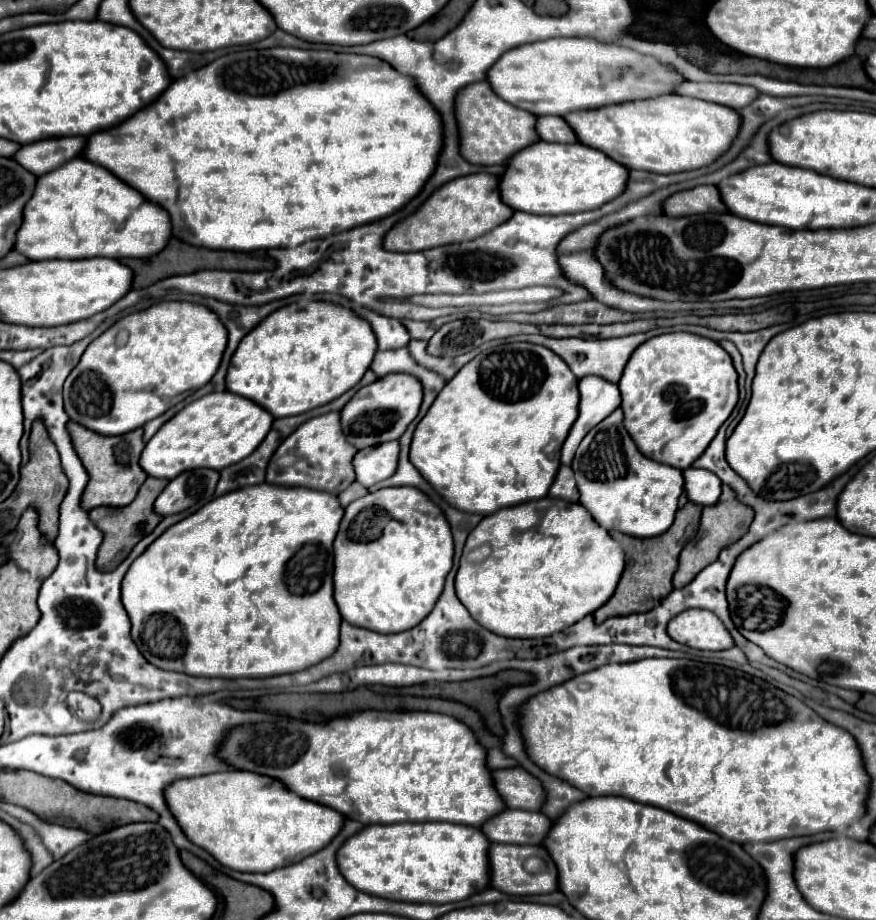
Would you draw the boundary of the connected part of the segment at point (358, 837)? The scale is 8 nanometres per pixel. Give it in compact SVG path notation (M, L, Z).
M403 822L389 826L365 826L355 836L349 836L337 850L337 866L343 878L357 890L379 898L401 902L429 902L447 904L465 900L473 892L487 888L487 848L489 840L483 838L479 828L449 824L449 822Z

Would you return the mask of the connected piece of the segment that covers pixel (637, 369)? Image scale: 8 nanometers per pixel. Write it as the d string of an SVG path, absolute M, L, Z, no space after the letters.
M691 332L661 334L643 342L619 380L625 428L637 448L653 460L687 470L715 438L737 400L737 372L731 356L713 340Z

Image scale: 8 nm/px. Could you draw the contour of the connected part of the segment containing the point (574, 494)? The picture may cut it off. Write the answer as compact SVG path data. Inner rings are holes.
M561 466L559 468L559 472L555 476L555 482L549 488L549 496L561 498L561 500L567 500L567 502L577 502L579 500L579 492L577 492L577 486L575 486L573 470L569 466Z

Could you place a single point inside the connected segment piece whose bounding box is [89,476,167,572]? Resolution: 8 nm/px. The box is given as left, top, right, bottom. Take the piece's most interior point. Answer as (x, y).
(123, 527)

